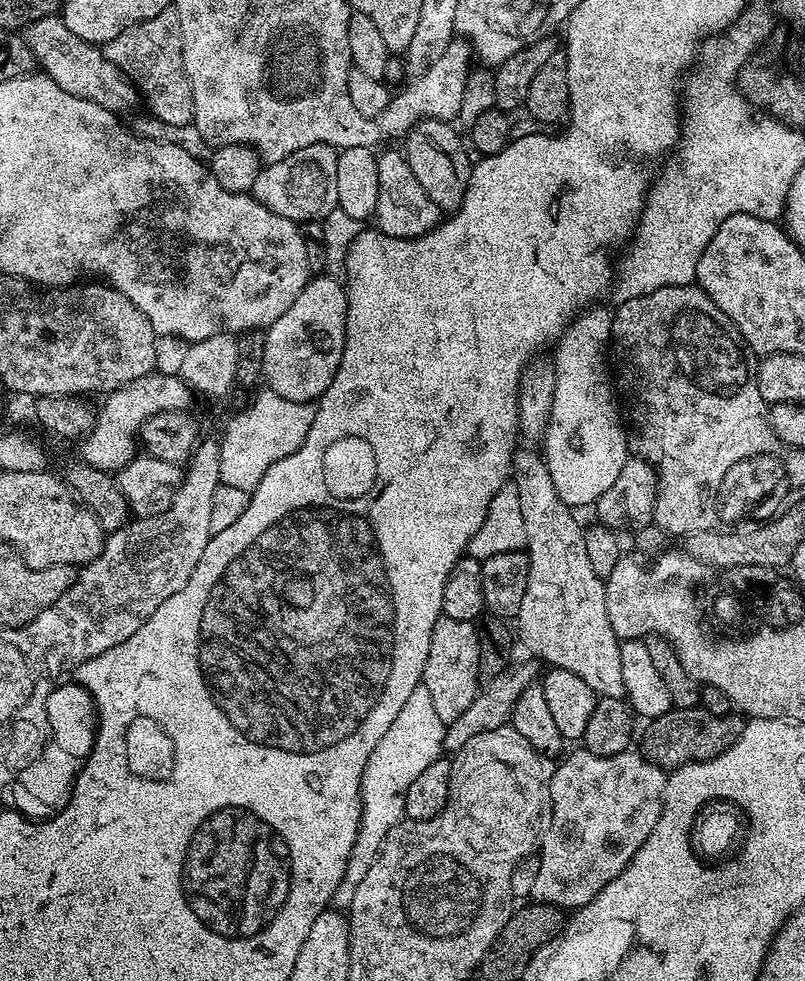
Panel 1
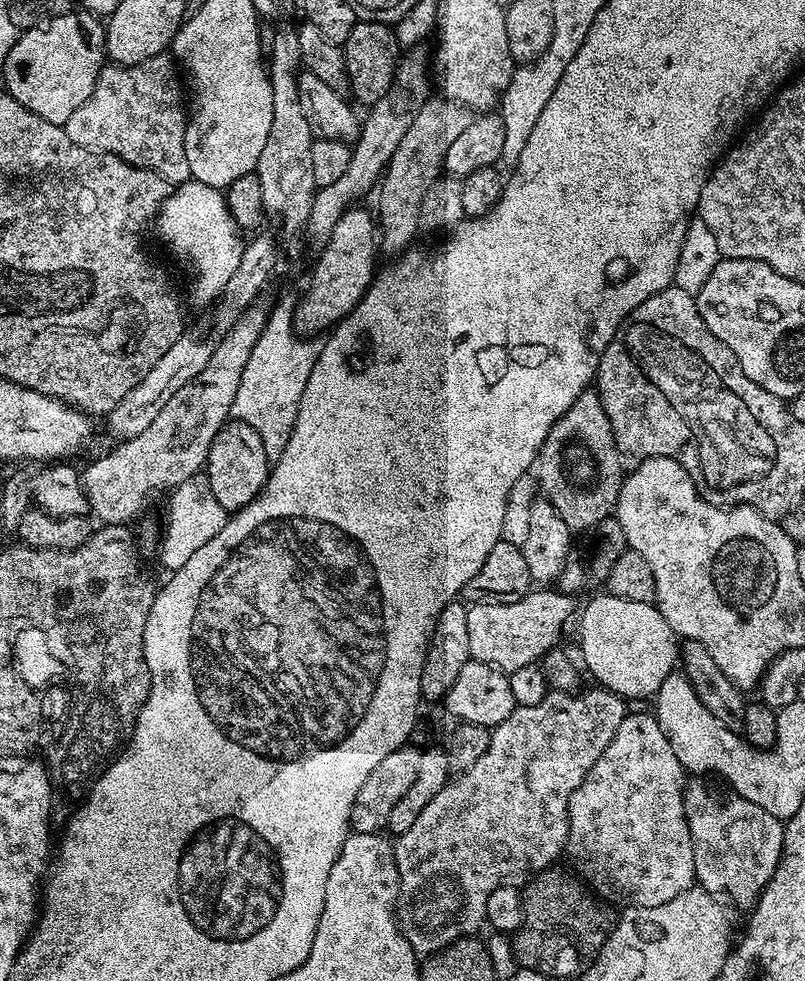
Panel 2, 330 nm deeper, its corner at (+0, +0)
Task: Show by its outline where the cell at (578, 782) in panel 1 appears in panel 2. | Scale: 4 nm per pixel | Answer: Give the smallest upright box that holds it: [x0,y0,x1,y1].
[566,711,697,908]

